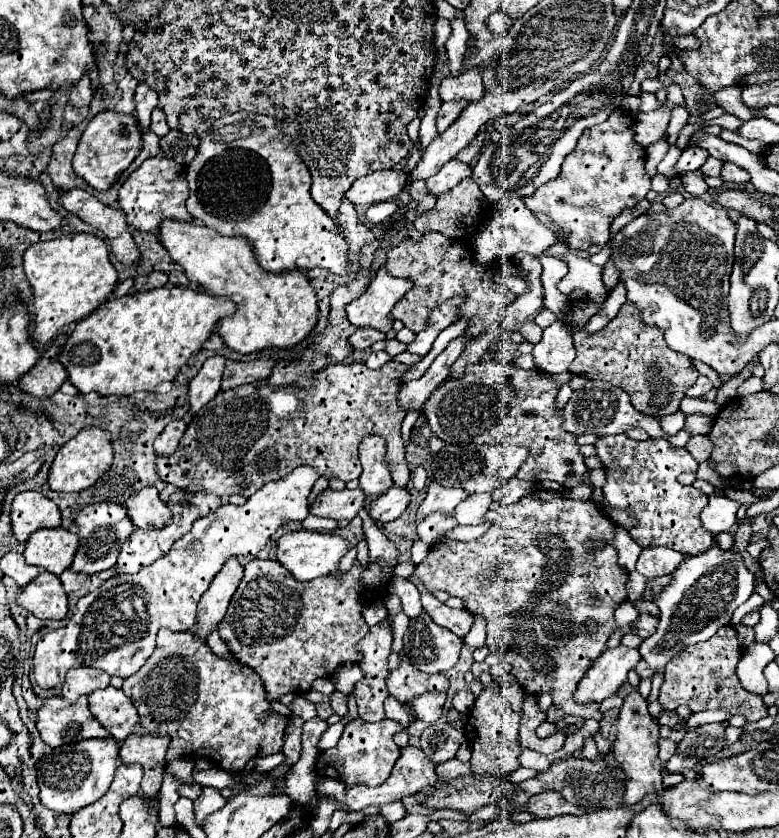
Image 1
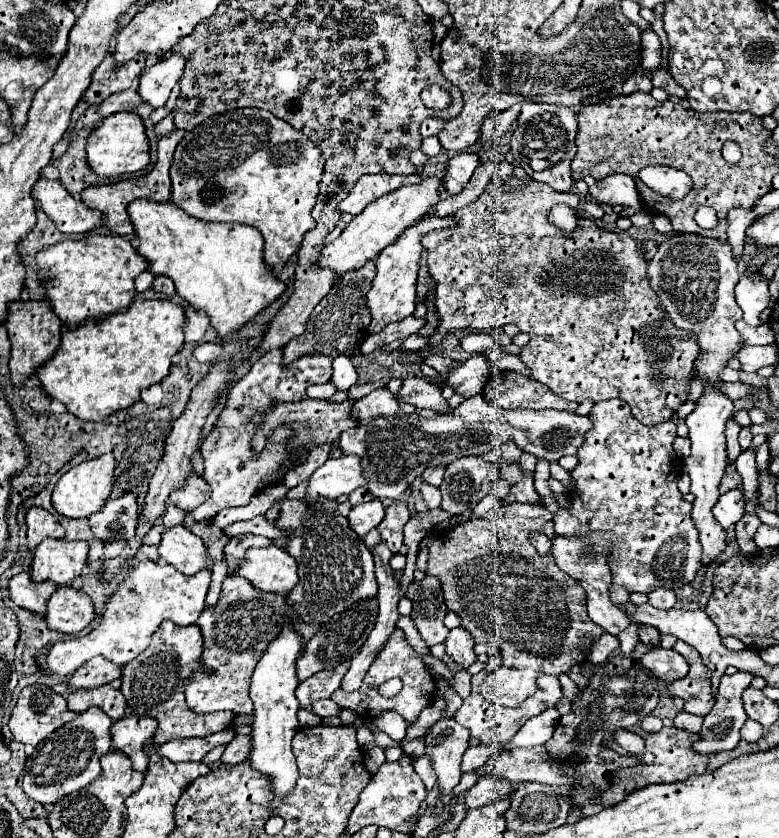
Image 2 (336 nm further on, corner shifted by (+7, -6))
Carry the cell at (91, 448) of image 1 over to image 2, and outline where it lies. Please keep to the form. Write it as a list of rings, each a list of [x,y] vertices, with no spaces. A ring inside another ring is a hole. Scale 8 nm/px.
[[[103,454],[99,458],[93,458],[93,460],[85,460],[77,466],[73,466],[69,472],[65,472],[55,488],[53,488],[53,496],[51,496],[51,502],[53,502],[53,508],[67,516],[67,518],[87,518],[91,516],[93,512],[99,512],[111,492],[111,482],[113,482],[113,470],[115,470],[115,458],[113,454]]]

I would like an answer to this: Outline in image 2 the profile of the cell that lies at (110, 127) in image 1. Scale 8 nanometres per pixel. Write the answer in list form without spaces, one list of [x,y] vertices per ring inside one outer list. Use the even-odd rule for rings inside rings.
[[[117,112],[103,118],[87,140],[87,162],[101,178],[119,178],[143,170],[149,164],[149,142],[141,118],[135,112]]]

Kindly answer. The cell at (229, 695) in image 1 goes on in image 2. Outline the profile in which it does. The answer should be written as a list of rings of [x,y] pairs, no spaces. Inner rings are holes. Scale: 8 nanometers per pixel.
[[[161,622],[157,632],[153,634],[151,644],[145,652],[141,652],[135,660],[131,660],[123,668],[121,676],[121,694],[127,698],[127,706],[137,716],[151,716],[157,720],[159,728],[153,736],[153,742],[163,744],[173,738],[191,738],[191,736],[209,736],[213,732],[221,732],[231,728],[235,714],[233,712],[211,712],[197,714],[185,704],[185,680],[193,676],[193,672],[201,670],[199,664],[203,654],[203,636],[197,624],[193,626],[177,626],[173,622]]]

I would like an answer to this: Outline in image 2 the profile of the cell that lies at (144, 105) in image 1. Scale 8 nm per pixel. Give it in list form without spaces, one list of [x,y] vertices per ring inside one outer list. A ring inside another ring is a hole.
[[[173,54],[153,66],[147,66],[139,76],[139,94],[143,102],[147,102],[155,110],[163,108],[169,98],[169,92],[183,74],[183,66],[185,58],[179,54]]]

